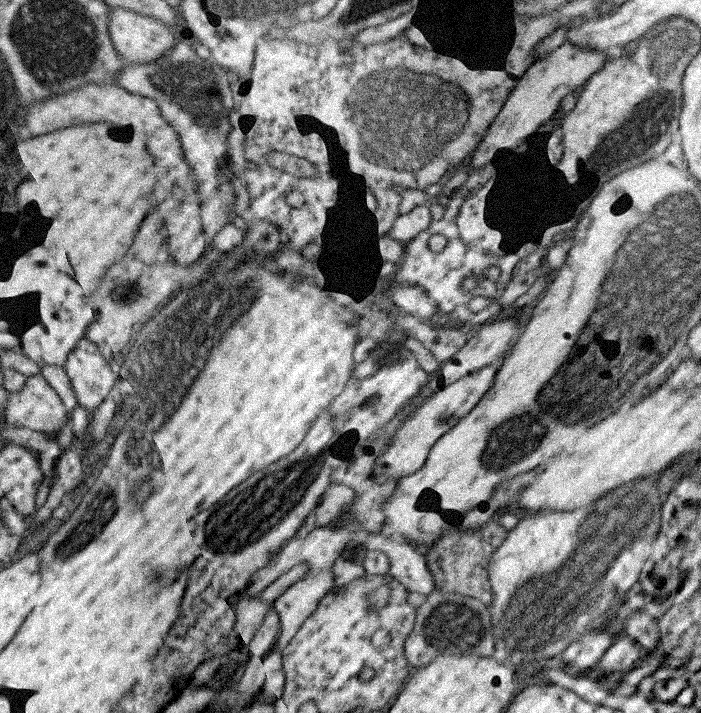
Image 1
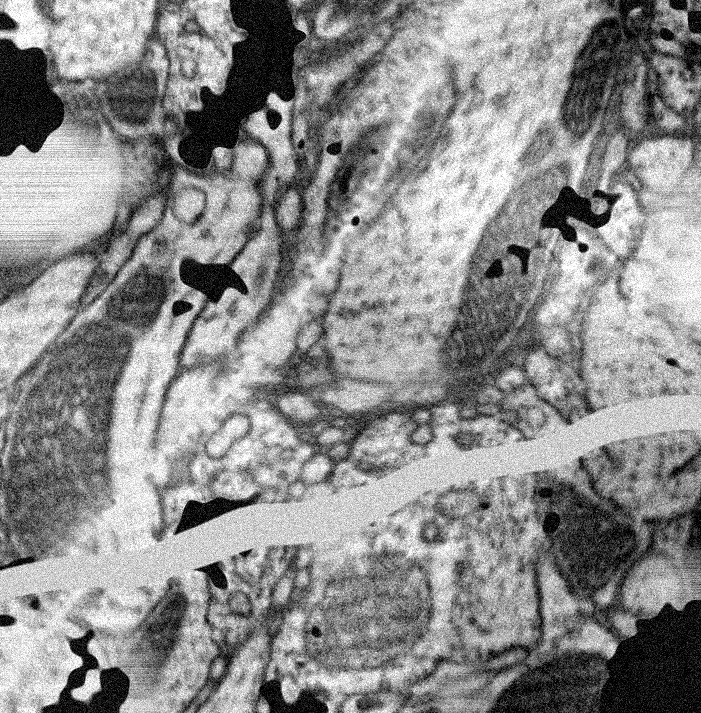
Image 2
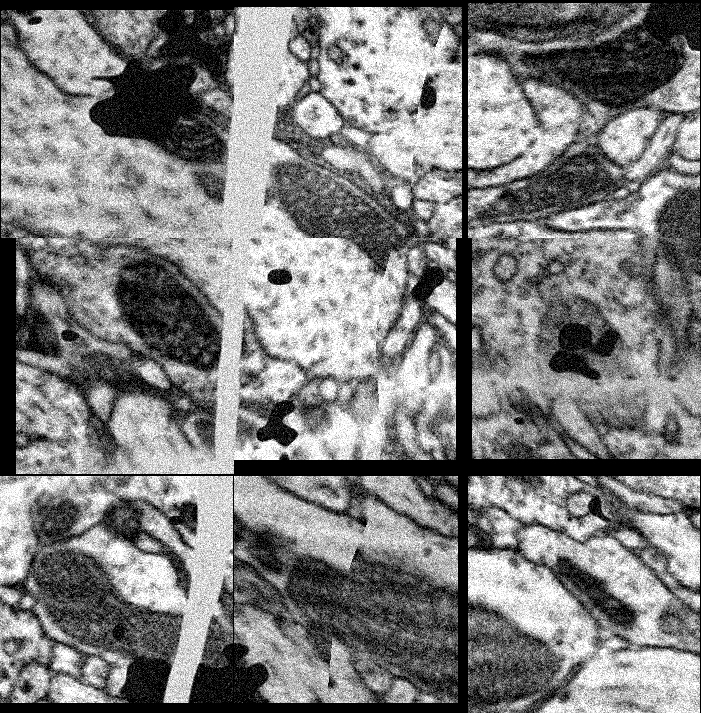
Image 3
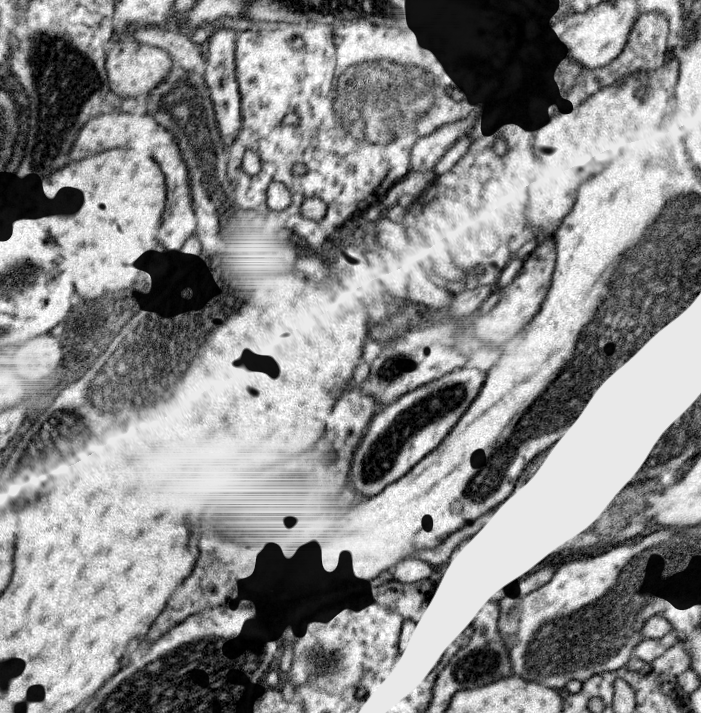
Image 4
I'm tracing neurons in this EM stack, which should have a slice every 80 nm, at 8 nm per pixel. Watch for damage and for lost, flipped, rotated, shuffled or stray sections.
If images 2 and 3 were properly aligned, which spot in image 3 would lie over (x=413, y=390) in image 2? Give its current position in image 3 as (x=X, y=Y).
(x=407, y=266)

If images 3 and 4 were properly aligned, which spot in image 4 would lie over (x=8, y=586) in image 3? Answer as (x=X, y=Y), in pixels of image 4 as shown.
(x=560, y=706)

